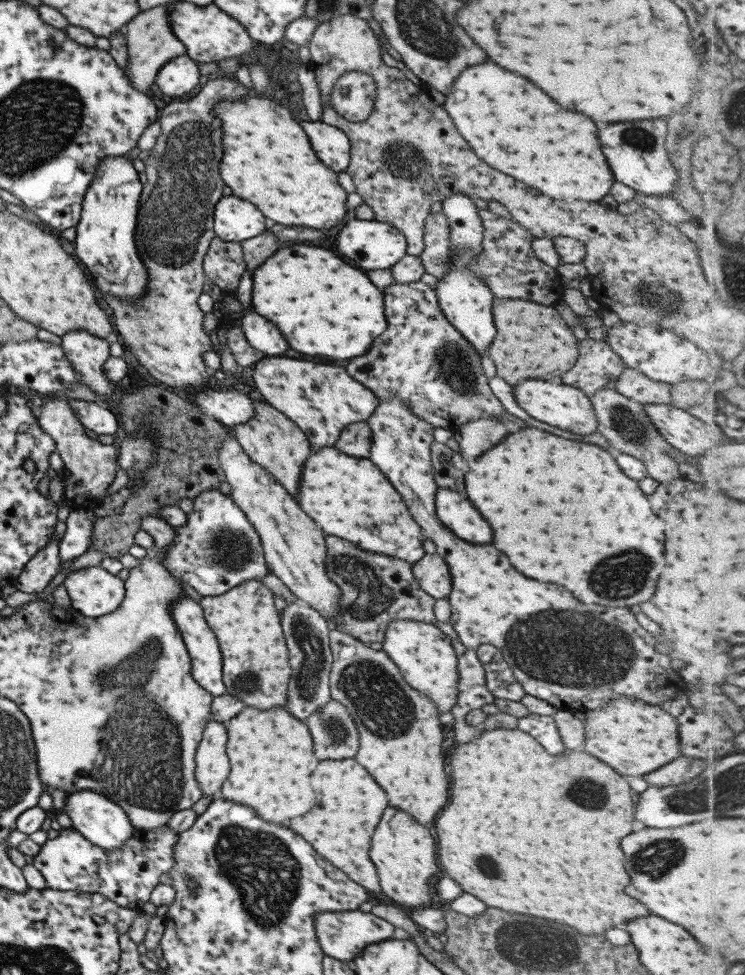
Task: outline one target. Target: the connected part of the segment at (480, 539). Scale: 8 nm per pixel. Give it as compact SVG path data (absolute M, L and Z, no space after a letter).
M437 487L435 494L436 516L456 538L472 544L492 542L492 528L480 512L452 489Z

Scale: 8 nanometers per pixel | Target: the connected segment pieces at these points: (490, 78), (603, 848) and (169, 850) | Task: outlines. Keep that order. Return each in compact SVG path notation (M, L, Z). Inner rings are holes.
M476 64L472 68L466 68L454 80L442 107L452 118L458 132L468 140L476 156L480 156L480 160L520 182L530 184L542 194L551 196L553 200L598 202L609 194L614 184L614 176L596 138L596 124L584 114L560 108L532 82L516 74L512 76L512 72L496 64Z
M499 728L483 730L469 743L447 746L448 768L452 770L452 794L448 806L436 816L436 834L438 834L438 862L442 870L456 880L464 892L470 892L478 900L482 900L486 906L502 908L506 912L514 914L528 914L528 916L540 916L548 920L556 920L562 924L568 924L576 928L582 934L602 934L614 926L624 926L632 918L648 916L648 910L638 900L624 894L624 888L630 884L630 876L624 870L624 854L620 850L620 840L632 832L632 824L635 820L635 803L632 798L632 788L628 781L619 772L616 772L605 762L592 757L586 750L575 751L566 749L559 755L546 752L546 749L528 733L520 729Z
M168 825L153 831L135 829L133 835L120 848L104 850L82 836L73 826L61 829L54 839L48 839L40 847L37 856L32 858L34 865L44 877L47 887L57 891L75 890L80 892L97 892L117 902L121 907L139 910L144 902L148 902L155 886L160 884L159 878L175 866L175 846L179 833Z

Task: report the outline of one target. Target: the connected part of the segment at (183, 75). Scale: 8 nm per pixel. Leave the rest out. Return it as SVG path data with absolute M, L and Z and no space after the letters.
M186 54L178 56L164 64L156 76L156 86L168 97L180 100L201 83L200 76L204 73L200 64L191 60Z

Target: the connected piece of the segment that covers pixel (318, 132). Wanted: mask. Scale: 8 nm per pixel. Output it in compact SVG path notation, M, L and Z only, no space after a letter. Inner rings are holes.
M321 120L302 122L302 128L310 136L314 152L328 168L332 168L334 172L348 169L351 144L345 132Z

